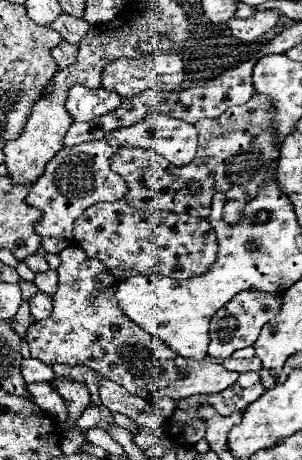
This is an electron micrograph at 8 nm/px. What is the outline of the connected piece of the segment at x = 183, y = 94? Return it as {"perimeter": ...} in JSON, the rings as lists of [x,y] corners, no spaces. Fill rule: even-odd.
{"perimeter":[[[243,61],[237,67],[227,69],[219,77],[211,79],[209,83],[201,83],[201,85],[195,85],[195,87],[189,87],[189,89],[179,89],[179,91],[171,91],[171,93],[163,93],[159,89],[155,89],[155,91],[147,89],[147,93],[141,93],[139,97],[133,97],[131,101],[123,101],[123,105],[119,109],[115,109],[115,113],[107,113],[107,115],[95,117],[89,123],[75,121],[69,127],[63,143],[65,143],[65,147],[73,147],[73,145],[79,145],[79,143],[97,141],[97,139],[109,135],[115,129],[131,127],[131,125],[143,121],[149,113],[155,113],[155,111],[163,113],[163,115],[169,115],[169,117],[183,119],[187,123],[195,123],[195,121],[205,119],[205,117],[219,117],[229,107],[243,105],[243,103],[247,103],[251,99],[251,95],[253,95],[253,85],[251,85],[251,69],[253,69],[253,65],[255,65],[255,61]]]}

